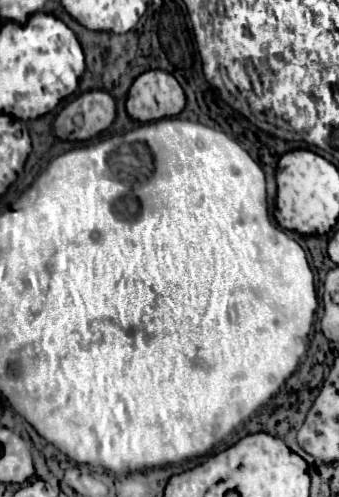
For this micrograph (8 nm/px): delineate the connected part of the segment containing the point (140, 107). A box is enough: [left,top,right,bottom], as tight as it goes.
[126,71,186,123]

